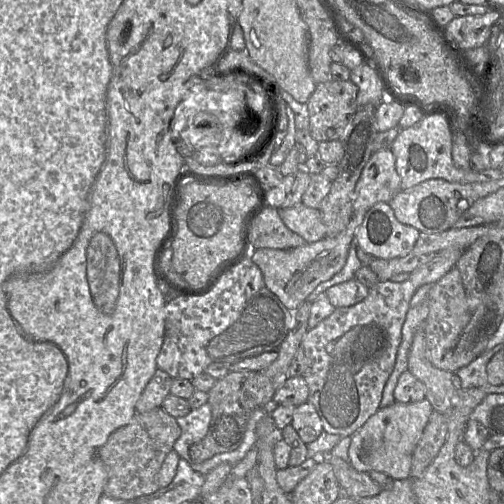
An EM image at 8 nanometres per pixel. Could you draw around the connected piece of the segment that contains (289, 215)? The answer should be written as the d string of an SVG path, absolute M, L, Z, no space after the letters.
M299 204L278 210L286 227L301 236L306 243L317 242L326 237L326 227L320 209Z

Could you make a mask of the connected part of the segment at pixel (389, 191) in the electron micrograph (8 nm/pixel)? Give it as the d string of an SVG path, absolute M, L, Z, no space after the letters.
M391 149L380 150L370 157L357 182L354 211L366 213L379 202L387 202L401 191L401 178L396 170Z

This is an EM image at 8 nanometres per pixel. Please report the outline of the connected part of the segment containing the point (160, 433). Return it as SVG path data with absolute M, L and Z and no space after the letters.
M162 407L144 413L136 412L132 420L114 431L99 450L108 473L103 494L115 499L132 500L159 490L161 466L180 435L181 428L177 420Z

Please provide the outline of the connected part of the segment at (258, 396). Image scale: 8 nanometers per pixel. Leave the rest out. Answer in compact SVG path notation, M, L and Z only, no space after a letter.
M230 371L217 379L207 393L211 421L205 437L190 447L190 457L195 463L202 463L217 454L231 452L240 446L251 414L263 406L263 371Z

